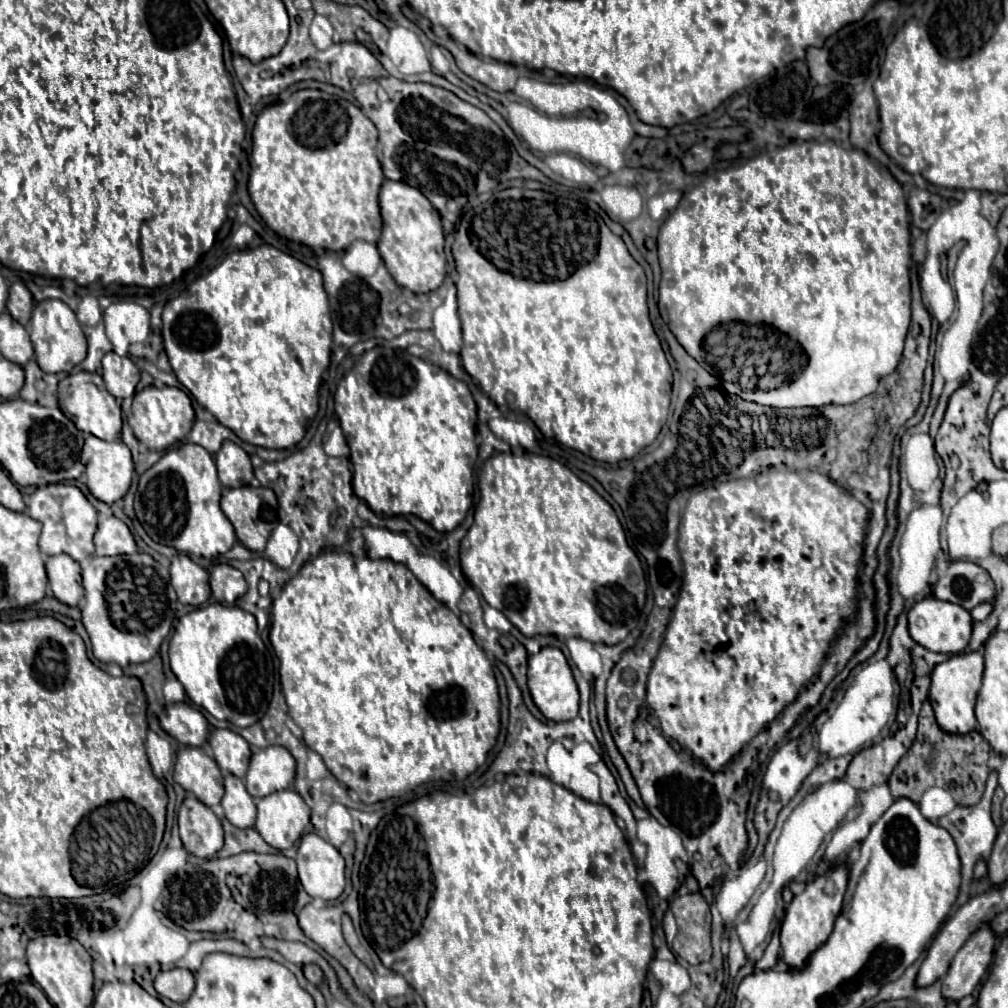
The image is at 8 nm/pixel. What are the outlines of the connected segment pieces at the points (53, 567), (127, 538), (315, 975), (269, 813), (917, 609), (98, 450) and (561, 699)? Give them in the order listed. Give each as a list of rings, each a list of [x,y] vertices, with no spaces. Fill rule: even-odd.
[[[49,556],[45,568],[53,596],[67,606],[79,606],[83,598],[79,564],[71,556]]]
[[[115,516],[103,518],[95,532],[95,552],[99,556],[119,556],[119,554],[135,554],[137,544],[133,540],[131,530]]]
[[[315,964],[303,966],[303,974],[305,974],[305,978],[307,978],[309,982],[313,982],[313,984],[319,984],[319,982],[323,980],[323,972],[321,972],[321,968],[315,966]]]
[[[295,790],[273,792],[257,800],[255,830],[277,850],[291,848],[309,824],[309,806]]]
[[[927,596],[919,600],[909,610],[909,634],[915,642],[925,646],[931,652],[943,652],[943,654],[959,654],[969,646],[973,632],[973,618],[969,610],[965,610],[959,604],[937,600],[935,596]]]
[[[87,436],[80,461],[85,464],[87,488],[91,490],[91,494],[97,500],[113,504],[129,492],[129,486],[131,486],[131,480],[133,480],[133,460],[131,460],[129,448],[121,440],[105,442],[105,440],[99,440],[95,436]]]
[[[541,648],[539,654],[529,656],[529,668],[527,668],[527,686],[533,696],[535,706],[543,712],[547,720],[553,722],[565,722],[573,720],[579,712],[579,692],[577,684],[573,680],[571,668],[567,664],[565,654],[559,648]]]

